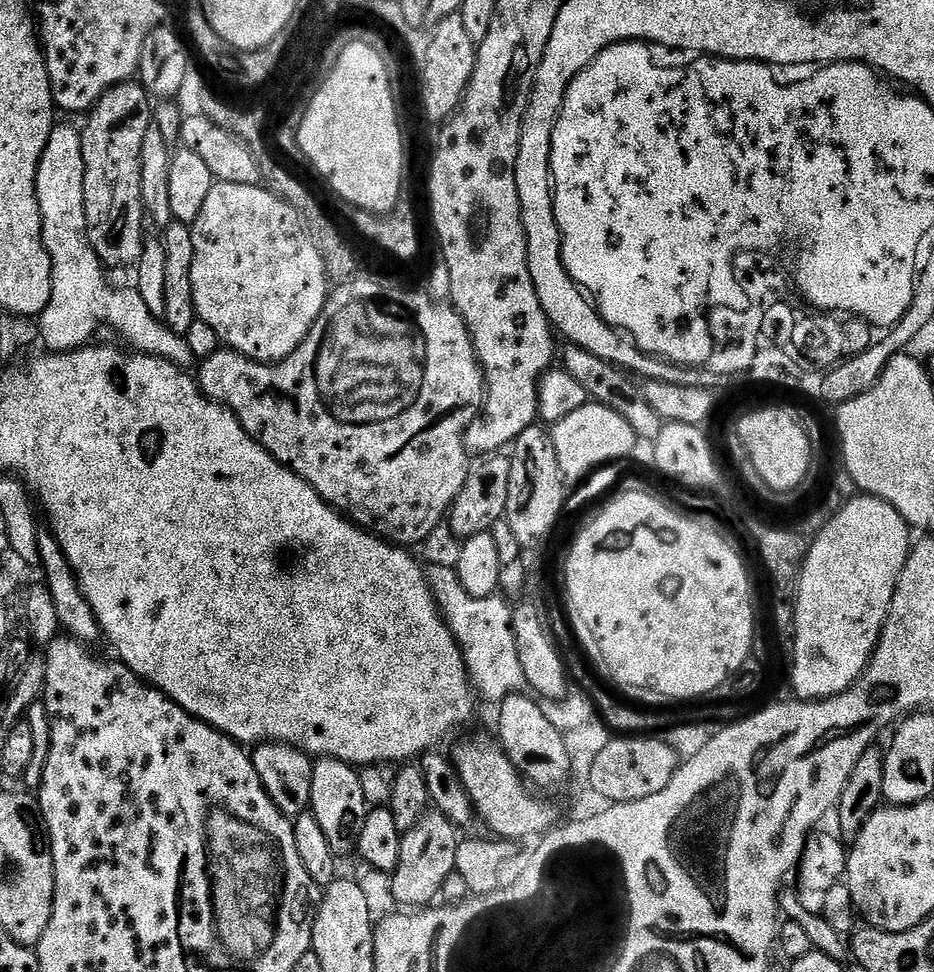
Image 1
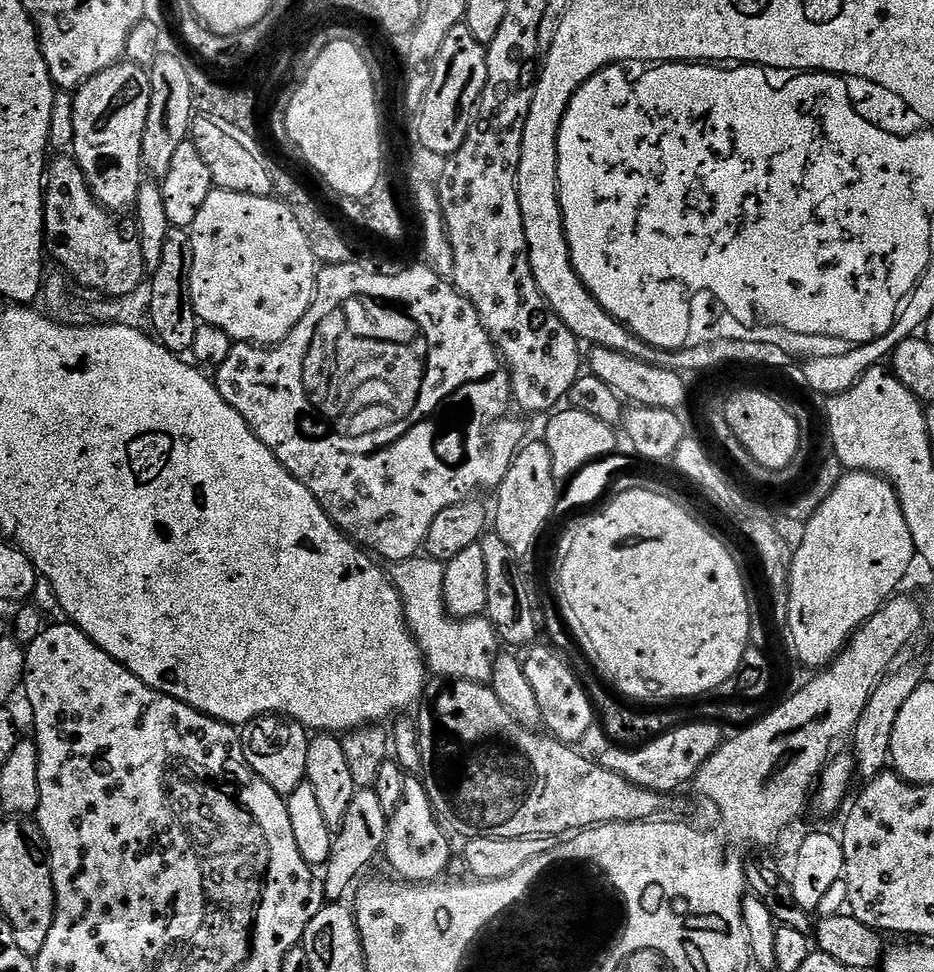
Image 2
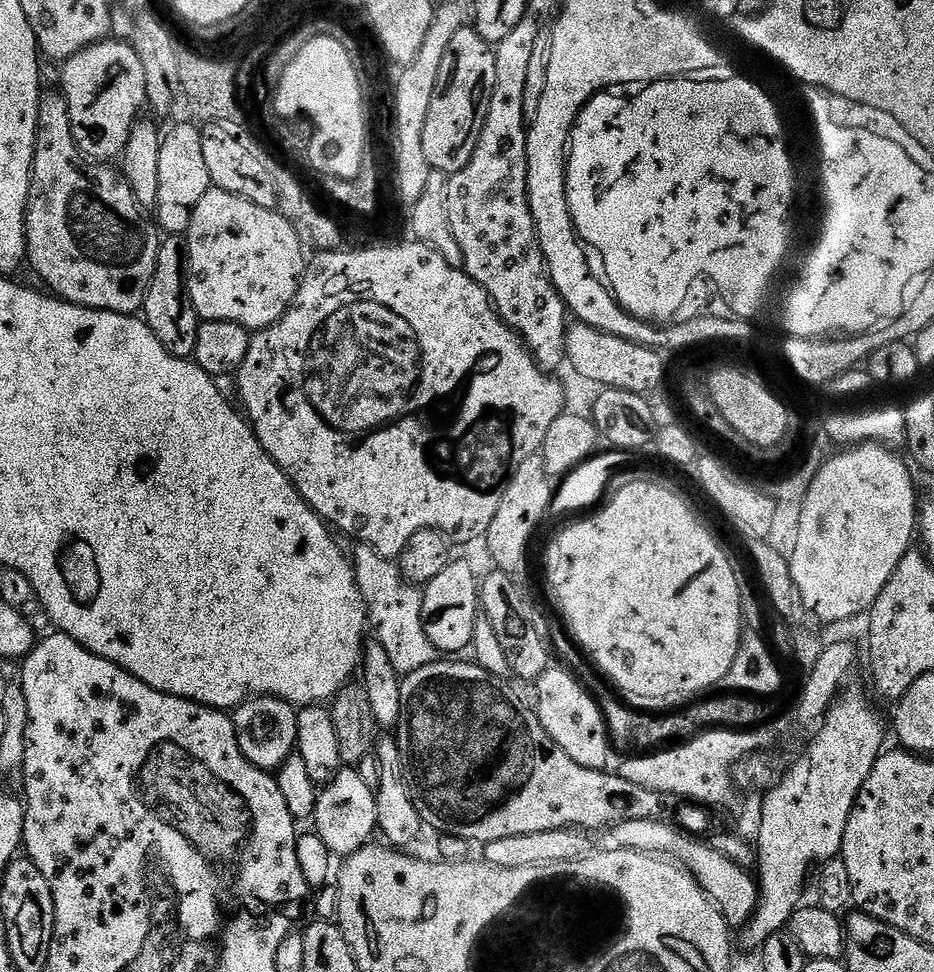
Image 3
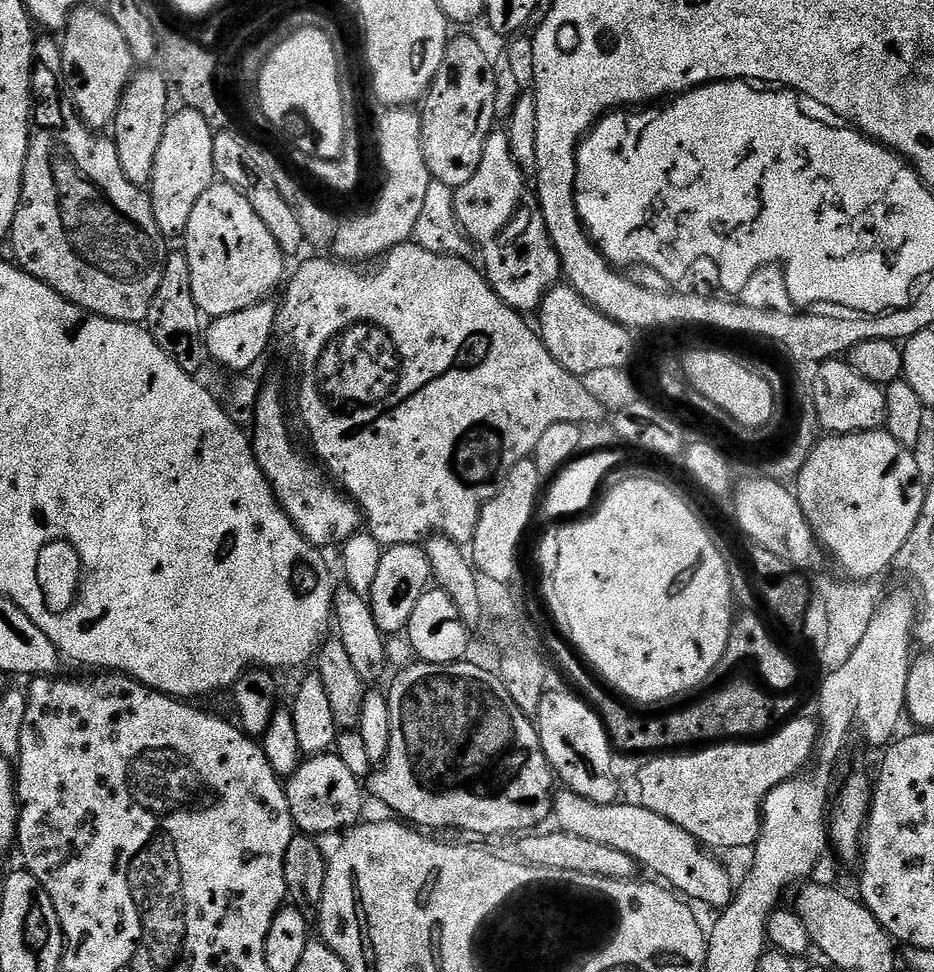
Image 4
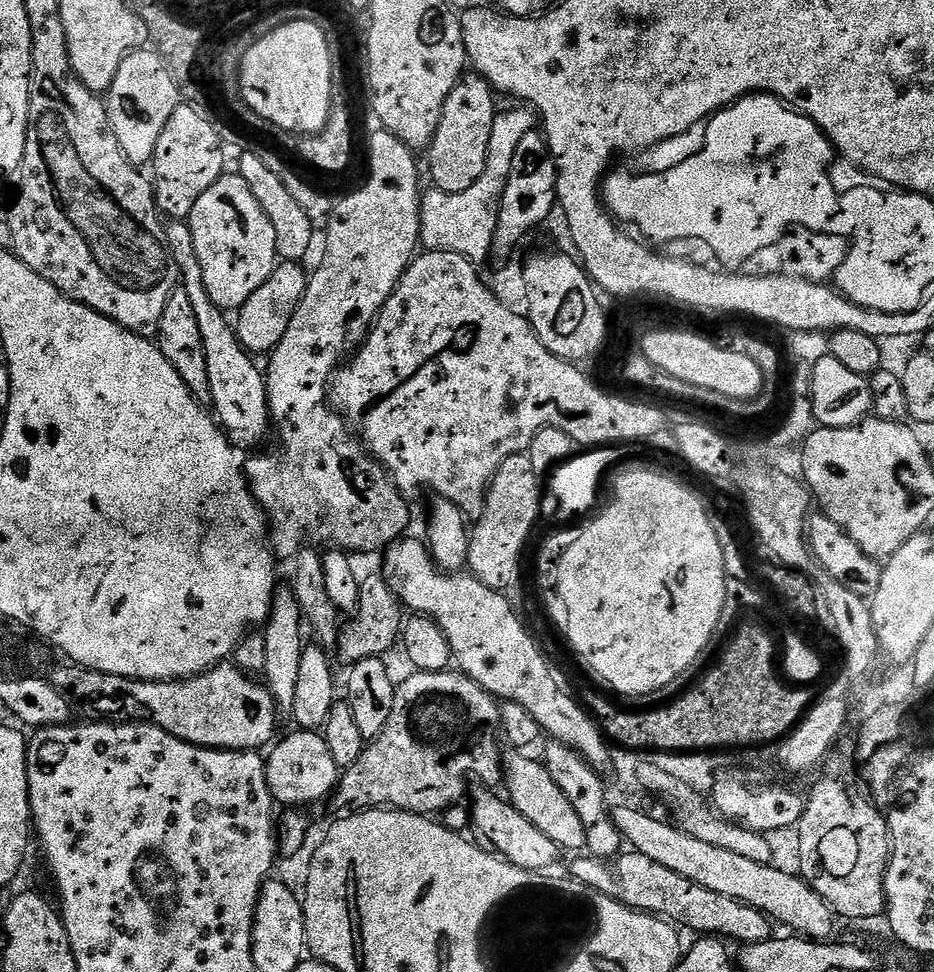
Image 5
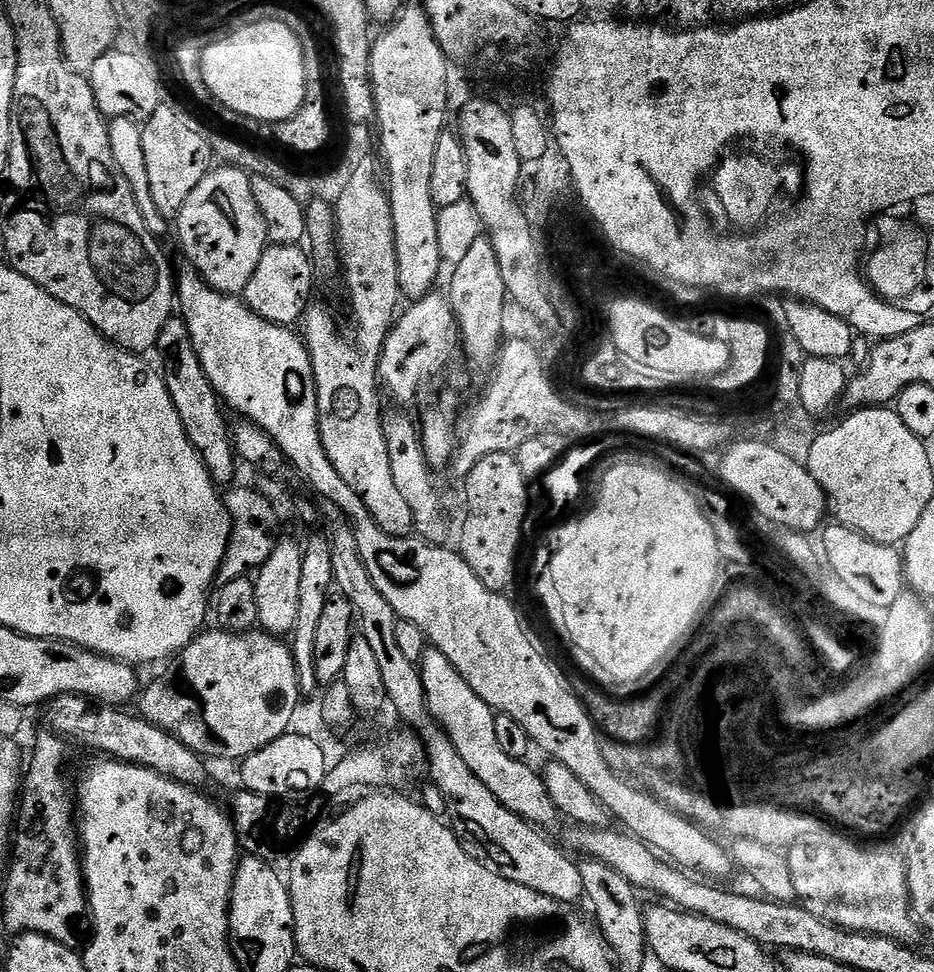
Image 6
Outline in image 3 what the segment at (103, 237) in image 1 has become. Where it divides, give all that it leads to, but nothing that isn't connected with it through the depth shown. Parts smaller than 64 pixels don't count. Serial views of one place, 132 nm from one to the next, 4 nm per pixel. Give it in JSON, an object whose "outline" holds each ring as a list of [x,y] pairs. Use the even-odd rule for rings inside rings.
{"outline":[[[105,38],[101,40],[99,44],[91,44],[90,47],[83,48],[78,54],[71,56],[69,60],[63,61],[62,68],[64,68],[64,73],[60,76],[61,82],[64,83],[64,85],[62,85],[62,91],[64,93],[64,97],[66,98],[66,102],[68,103],[70,126],[72,127],[74,138],[76,139],[76,145],[79,146],[80,151],[84,153],[85,157],[93,162],[119,161],[121,157],[123,157],[124,147],[130,138],[130,130],[136,125],[138,117],[141,113],[143,113],[140,111],[145,111],[148,102],[148,99],[146,98],[146,73],[142,71],[142,62],[138,58],[136,49],[132,47],[131,43],[113,38]]]}

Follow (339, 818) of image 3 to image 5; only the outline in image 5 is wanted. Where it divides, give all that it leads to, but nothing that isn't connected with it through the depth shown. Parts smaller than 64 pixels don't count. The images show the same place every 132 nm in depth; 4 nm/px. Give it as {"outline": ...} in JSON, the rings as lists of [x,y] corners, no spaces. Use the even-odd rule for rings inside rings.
{"outline":[[[292,730],[292,733],[271,749],[272,753],[266,756],[266,778],[268,789],[272,792],[272,799],[277,805],[283,806],[308,806],[304,804],[316,804],[333,795],[336,785],[342,775],[337,768],[334,758],[330,758],[330,746],[326,746],[323,735],[316,730]]]}

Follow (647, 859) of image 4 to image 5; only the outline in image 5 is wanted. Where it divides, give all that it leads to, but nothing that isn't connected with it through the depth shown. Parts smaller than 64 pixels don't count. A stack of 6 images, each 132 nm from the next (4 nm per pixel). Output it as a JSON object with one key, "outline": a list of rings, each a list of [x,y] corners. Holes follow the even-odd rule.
{"outline":[[[510,752],[503,757],[503,765],[506,769],[506,780],[508,776],[507,799],[529,822],[534,822],[550,842],[557,844],[565,853],[576,854],[585,847],[584,824],[574,812],[574,806],[570,806],[570,798],[558,790],[558,782],[550,778],[548,768],[539,759],[531,760],[531,755],[515,754]]]}

